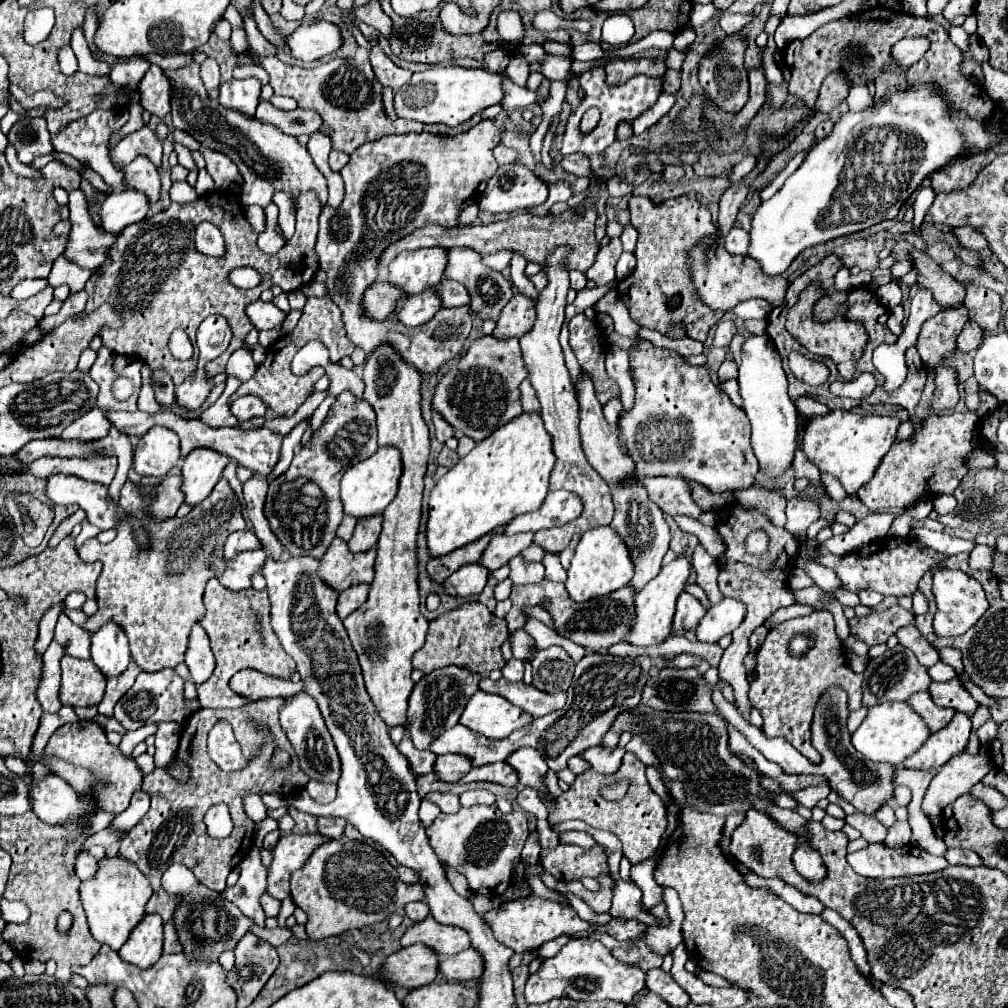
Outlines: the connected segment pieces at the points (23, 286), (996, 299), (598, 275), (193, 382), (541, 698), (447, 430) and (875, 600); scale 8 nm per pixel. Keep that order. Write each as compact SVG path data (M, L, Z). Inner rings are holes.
M24 280L16 286L16 300L26 300L32 298L34 294L38 294L40 290L44 290L48 286L46 280Z
M968 286L966 298L962 302L968 308L968 316L972 322L976 322L982 330L996 330L1000 322L1000 296L988 288L982 286Z
M612 238L610 244L600 248L600 252L596 256L596 264L592 264L592 268L586 272L586 278L596 282L596 286L614 282L616 280L614 266L616 266L620 254L622 254L622 242L620 242L620 238Z
M198 368L196 376L190 376L184 384L176 388L176 402L188 410L196 410L202 406L210 390L212 386L210 380L204 376L204 368Z
M482 678L478 688L510 700L512 704L526 710L532 718L540 718L550 712L560 710L566 703L566 694L558 692L556 696L548 696L546 692L536 690L534 686L526 686L524 682L508 682L504 678L500 678L498 682L490 678Z
M432 412L432 422L434 422L434 426L436 426L436 440L438 440L440 444L444 444L448 438L454 436L452 426L448 426L438 412Z
M862 590L858 596L860 596L860 602L864 606L870 606L870 608L876 608L884 600L884 596L878 594L878 592L874 592L874 590Z

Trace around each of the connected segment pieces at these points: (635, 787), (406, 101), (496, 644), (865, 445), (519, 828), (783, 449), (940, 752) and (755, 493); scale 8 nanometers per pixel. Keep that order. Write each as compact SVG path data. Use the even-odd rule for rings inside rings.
M626 752L622 766L614 774L598 774L594 770L586 770L576 776L566 792L554 798L554 806L548 806L548 822L550 826L562 824L566 820L584 820L586 824L608 830L616 834L624 846L624 856L636 864L648 860L660 846L660 838L664 836L664 822L666 822L666 808L662 800L652 792L646 780L646 766L630 752ZM622 778L630 778L628 794L622 802L604 802L598 792L594 792L594 782L616 782Z
M436 66L426 72L412 74L410 82L394 94L394 110L398 118L404 120L416 120L422 124L446 124L454 128L484 108L498 104L502 94L502 78L498 72L460 66Z
M466 602L458 610L446 612L430 622L426 644L422 652L416 652L412 662L414 668L422 670L424 674L454 664L454 666L468 666L472 672L486 676L494 668L502 668L506 664L500 652L500 646L506 638L508 638L506 620L496 618L480 602Z
M832 410L828 416L814 416L806 424L804 452L820 468L834 474L848 494L856 494L876 472L880 460L896 442L900 418L860 416L848 410Z
M472 806L460 808L458 814L440 814L426 828L426 836L438 860L464 874L474 894L486 896L504 894L510 884L514 864L520 858L524 836L528 838L528 834L530 830L526 824L526 814L522 810L502 814L496 806Z
M752 336L742 348L742 364L738 370L740 394L744 400L746 416L752 424L752 448L766 474L778 476L794 460L796 450L796 420L798 412L788 396L788 380L782 370L780 354L768 336Z
M956 712L952 722L930 734L928 740L908 756L900 766L912 770L938 770L948 762L948 758L956 752L962 752L970 738L970 718L966 714Z
M750 484L746 490L734 492L736 502L742 508L756 508L764 512L776 527L784 527L787 522L784 508L786 508L786 498L782 490L766 490L760 484Z

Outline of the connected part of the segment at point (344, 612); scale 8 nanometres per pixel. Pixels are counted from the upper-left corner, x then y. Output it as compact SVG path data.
M358 584L358 586L352 586L352 588L344 590L338 596L338 604L336 604L338 616L344 620L348 614L352 614L356 608L360 608L366 598L368 598L368 584L364 584L364 586Z

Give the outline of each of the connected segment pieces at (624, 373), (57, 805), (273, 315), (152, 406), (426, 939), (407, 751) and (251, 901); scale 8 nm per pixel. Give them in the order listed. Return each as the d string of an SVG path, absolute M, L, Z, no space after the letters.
M610 346L608 358L606 358L606 368L608 368L608 374L612 374L614 380L620 384L624 412L630 412L632 406L634 406L634 394L636 394L636 390L634 390L632 376L628 374L628 368L630 368L628 352L620 350L618 346Z
M48 774L46 778L32 778L30 780L30 792L28 792L30 808L32 812L46 824L60 824L64 820L76 820L76 816L82 816L84 812L84 800L76 796L76 792L60 778Z
M256 300L256 302L248 304L246 306L246 316L252 322L252 326L258 328L258 330L270 330L286 318L272 302L262 302L262 300Z
M144 364L142 368L142 390L140 390L140 398L138 398L138 410L144 410L148 414L156 414L162 412L162 408L158 406L156 398L154 398L154 390L152 390L152 368L148 364Z
M432 916L410 926L400 938L402 946L412 946L418 942L426 944L440 956L454 956L462 952L464 948L470 948L468 936L464 936L464 932L460 932L458 928L444 928L442 924L436 924Z
M406 736L402 738L397 748L400 753L406 756L406 760L410 762L410 768L418 776L424 776L424 774L432 772L432 764L436 760L436 754L430 754L428 750L416 750L414 744L412 744L412 740L408 740Z
M256 850L244 860L244 874L240 874L234 888L224 890L224 898L240 908L240 912L254 920L256 926L264 926L264 910L260 906L260 896L266 892L266 870L260 864Z

